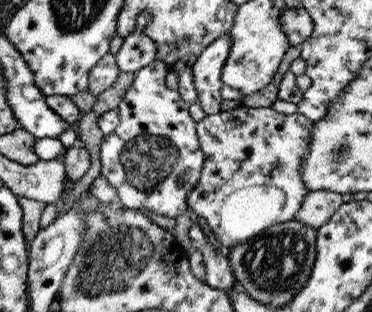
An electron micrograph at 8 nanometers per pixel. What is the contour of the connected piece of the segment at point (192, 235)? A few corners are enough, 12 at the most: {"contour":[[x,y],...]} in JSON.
{"contour":[[197,223],[187,229],[191,249],[203,255],[204,282],[227,292],[238,285],[227,253],[209,244]]}

